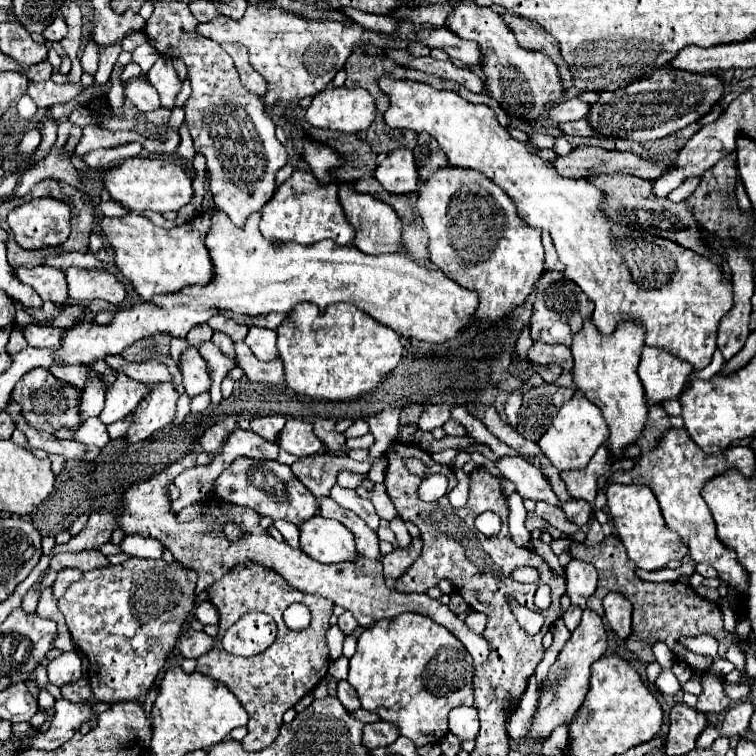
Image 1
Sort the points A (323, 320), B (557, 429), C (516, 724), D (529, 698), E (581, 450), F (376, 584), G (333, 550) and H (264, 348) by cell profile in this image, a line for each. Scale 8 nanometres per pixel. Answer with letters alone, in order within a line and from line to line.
A
B E
C D
F
G
H

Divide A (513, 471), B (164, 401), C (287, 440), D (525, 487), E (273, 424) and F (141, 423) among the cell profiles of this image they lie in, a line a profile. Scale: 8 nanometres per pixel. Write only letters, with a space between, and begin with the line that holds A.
A D
B F
C
E

